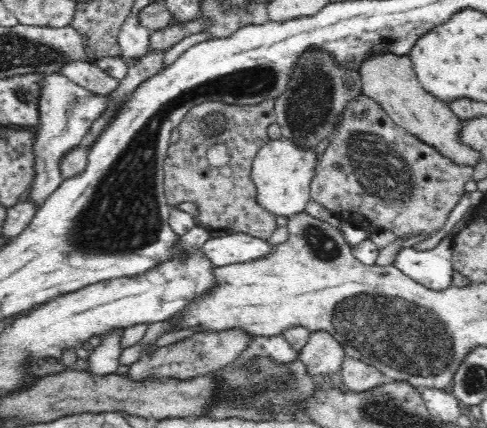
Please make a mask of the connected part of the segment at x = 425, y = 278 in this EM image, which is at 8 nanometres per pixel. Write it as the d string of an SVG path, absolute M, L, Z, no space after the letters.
M452 232L443 238L433 250L418 252L411 248L400 249L392 264L416 282L432 288L446 288L452 282Z

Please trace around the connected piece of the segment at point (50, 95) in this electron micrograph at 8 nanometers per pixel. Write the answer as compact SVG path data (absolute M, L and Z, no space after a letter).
M47 73L42 83L42 98L40 98L40 128L32 150L35 161L35 176L30 184L27 200L34 203L38 210L47 198L64 182L60 171L60 160L64 155L81 145L83 137L96 119L107 110L112 100L111 92L100 95L72 82L68 77L56 73Z

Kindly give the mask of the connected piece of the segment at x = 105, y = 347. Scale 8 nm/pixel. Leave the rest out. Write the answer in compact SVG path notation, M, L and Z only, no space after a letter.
M114 331L104 335L100 346L96 347L90 353L88 364L88 373L92 375L110 375L116 372L118 368L118 358L120 358L120 338L122 338L122 331Z

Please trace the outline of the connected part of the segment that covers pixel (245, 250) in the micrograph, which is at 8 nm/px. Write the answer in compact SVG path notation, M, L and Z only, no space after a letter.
M232 233L221 238L211 238L204 244L202 252L215 266L245 263L267 257L278 245L251 235Z

